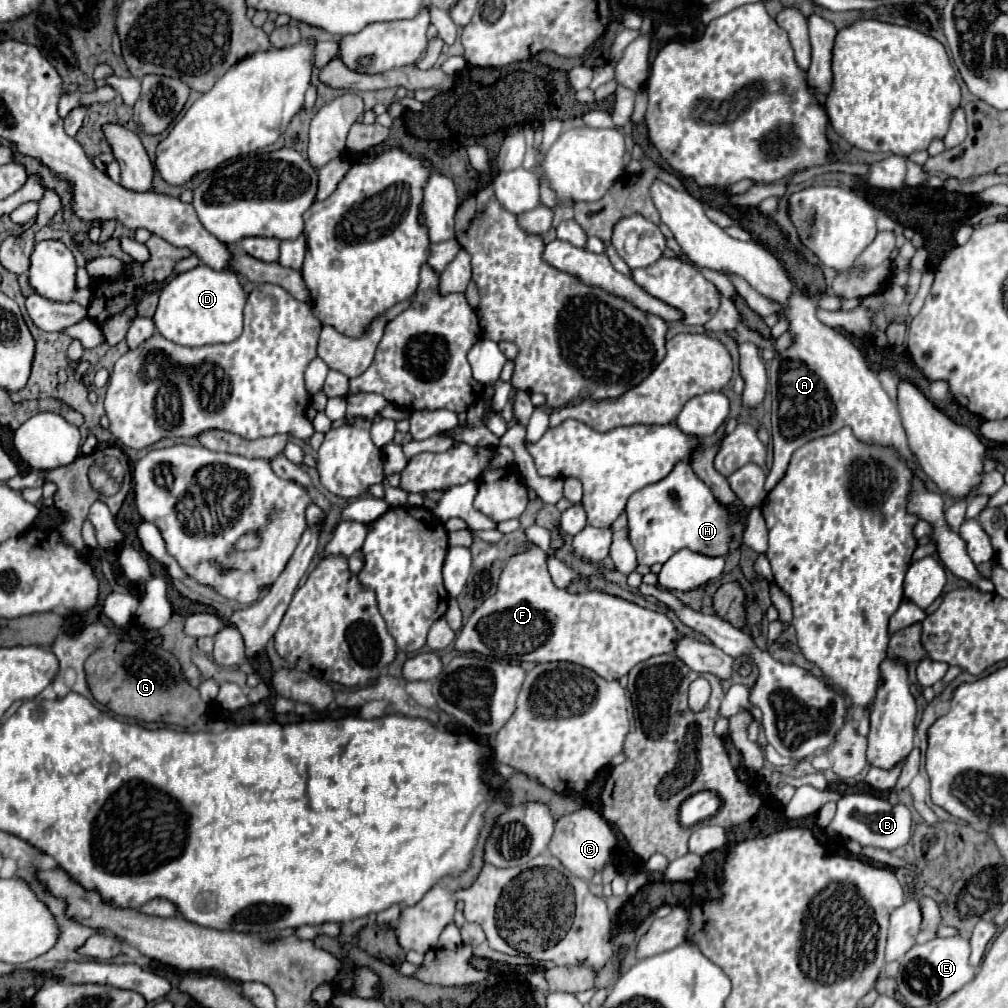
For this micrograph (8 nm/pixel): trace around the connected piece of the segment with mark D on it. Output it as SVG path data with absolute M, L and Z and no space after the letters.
M198 265L190 271L178 273L164 285L154 313L154 323L160 335L178 345L198 347L210 343L230 343L240 337L244 303L246 293L234 271L216 271L208 265Z

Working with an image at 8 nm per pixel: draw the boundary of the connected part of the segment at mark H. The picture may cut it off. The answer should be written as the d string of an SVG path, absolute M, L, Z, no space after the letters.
M676 463L670 475L660 483L644 487L628 499L628 529L638 563L648 567L654 563L664 563L680 549L690 549L708 557L726 557L736 551L742 545L746 519L740 527L728 527L728 515L724 515L724 511L732 511L732 505L720 503L712 489L698 479L688 463Z

